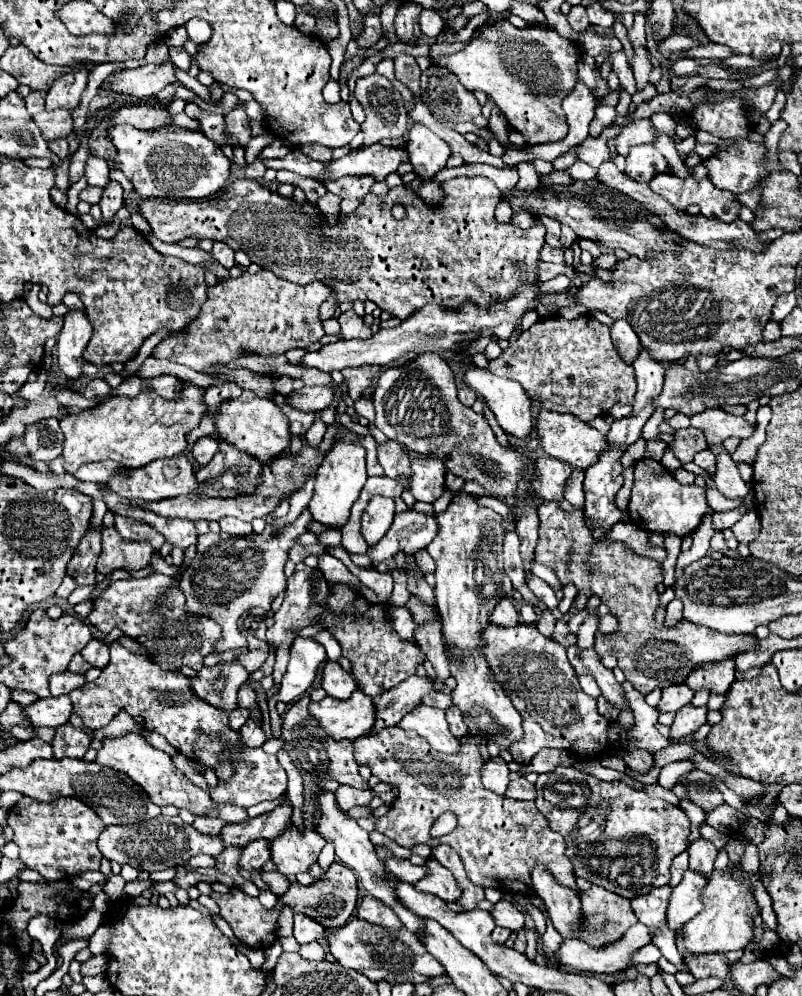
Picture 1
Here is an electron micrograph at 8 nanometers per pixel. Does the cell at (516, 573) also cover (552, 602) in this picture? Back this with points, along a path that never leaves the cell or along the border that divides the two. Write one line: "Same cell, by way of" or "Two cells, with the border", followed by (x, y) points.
Two cells, with the border (527, 580), (528, 587), (532, 590), (532, 593), (548, 606), (548, 610)

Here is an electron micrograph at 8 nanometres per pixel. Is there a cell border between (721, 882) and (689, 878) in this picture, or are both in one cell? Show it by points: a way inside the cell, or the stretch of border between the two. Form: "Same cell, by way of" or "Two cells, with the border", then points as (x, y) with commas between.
Two cells, with the border (675, 932), (682, 929), (690, 919), (693, 919), (702, 911), (701, 892), (709, 880)

